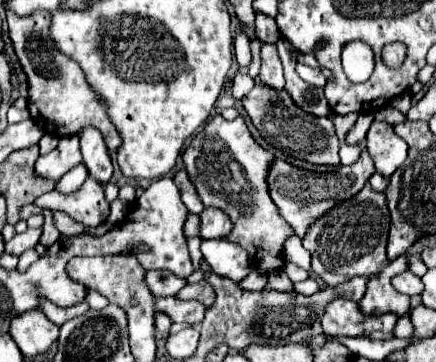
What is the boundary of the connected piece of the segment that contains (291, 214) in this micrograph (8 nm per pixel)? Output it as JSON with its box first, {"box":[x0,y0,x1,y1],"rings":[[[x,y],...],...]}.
{"box":[269,147,375,239],"rings":[[[367,147],[361,151],[361,157],[353,165],[341,165],[335,171],[329,173],[317,173],[299,169],[287,161],[277,159],[269,171],[269,187],[271,187],[271,199],[279,207],[281,217],[293,227],[295,235],[303,239],[303,233],[307,233],[307,225],[315,221],[315,217],[321,217],[327,213],[327,209],[333,209],[335,205],[351,199],[355,193],[359,193],[369,177],[375,173],[375,165],[371,161],[371,155],[367,153]]]}

